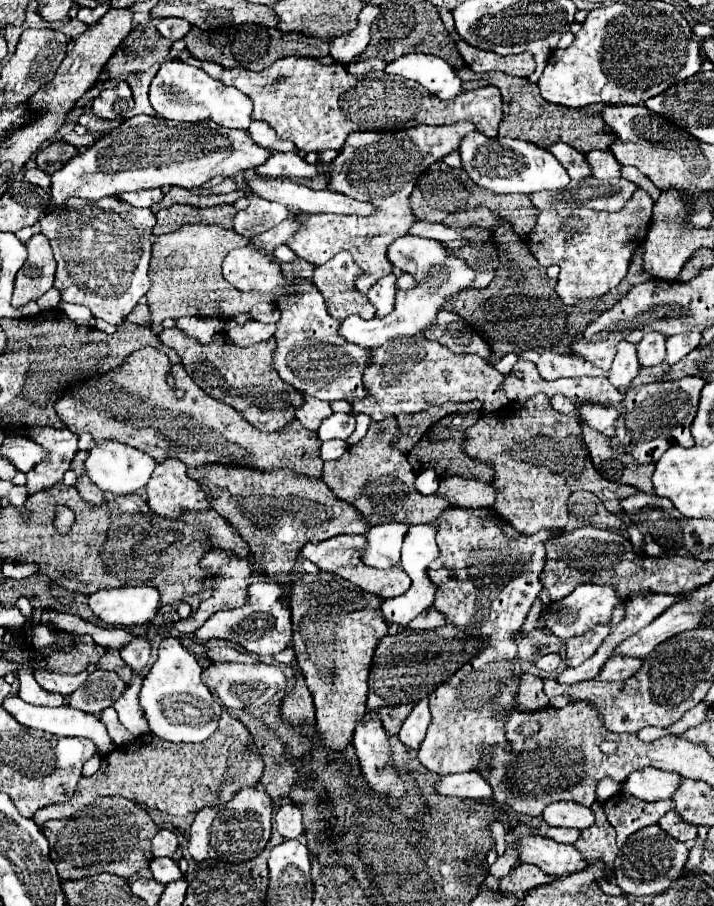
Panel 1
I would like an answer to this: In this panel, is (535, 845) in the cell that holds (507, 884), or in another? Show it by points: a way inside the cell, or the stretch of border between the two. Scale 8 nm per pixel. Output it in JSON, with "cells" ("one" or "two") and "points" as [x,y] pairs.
{"cells":"two","points":[[520,862],[536,865],[538,866],[538,868],[540,868],[542,872],[545,872],[550,876],[555,876],[555,879]]}

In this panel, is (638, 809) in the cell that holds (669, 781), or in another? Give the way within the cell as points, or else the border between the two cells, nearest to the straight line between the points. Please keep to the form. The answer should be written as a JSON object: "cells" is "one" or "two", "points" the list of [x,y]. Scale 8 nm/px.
{"cells":"two","points":[[623,789],[628,794],[644,800],[644,802],[659,802],[660,800],[673,799]]}

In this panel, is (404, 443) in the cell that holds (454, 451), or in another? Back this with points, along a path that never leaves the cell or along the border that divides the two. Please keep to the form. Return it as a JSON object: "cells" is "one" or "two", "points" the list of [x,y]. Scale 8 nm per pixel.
{"cells":"two","points":[[407,454],[416,445],[416,442],[422,438],[424,432],[434,422],[441,420],[444,416],[453,415],[453,413],[481,411]]}

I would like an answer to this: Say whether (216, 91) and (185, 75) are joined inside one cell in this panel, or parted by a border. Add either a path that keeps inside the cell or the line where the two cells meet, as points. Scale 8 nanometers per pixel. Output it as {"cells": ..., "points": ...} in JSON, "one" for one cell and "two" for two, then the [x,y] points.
{"cells":"one","points":[[198,86]]}

